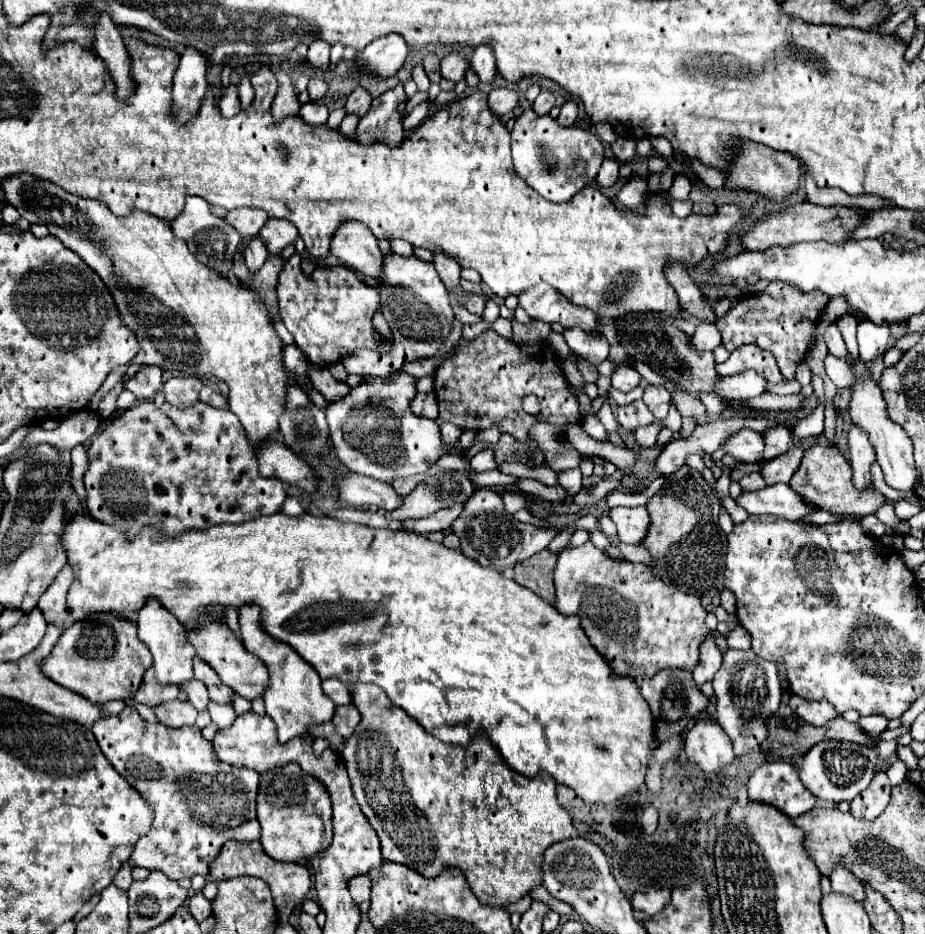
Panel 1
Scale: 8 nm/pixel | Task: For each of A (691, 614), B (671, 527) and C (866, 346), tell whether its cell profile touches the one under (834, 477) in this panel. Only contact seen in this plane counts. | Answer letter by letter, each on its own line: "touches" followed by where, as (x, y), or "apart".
A: apart
B: apart
C: apart

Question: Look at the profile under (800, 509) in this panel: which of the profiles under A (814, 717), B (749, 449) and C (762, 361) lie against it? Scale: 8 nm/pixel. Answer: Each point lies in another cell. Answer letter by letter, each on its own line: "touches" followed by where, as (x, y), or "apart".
A: apart
B: apart
C: apart

